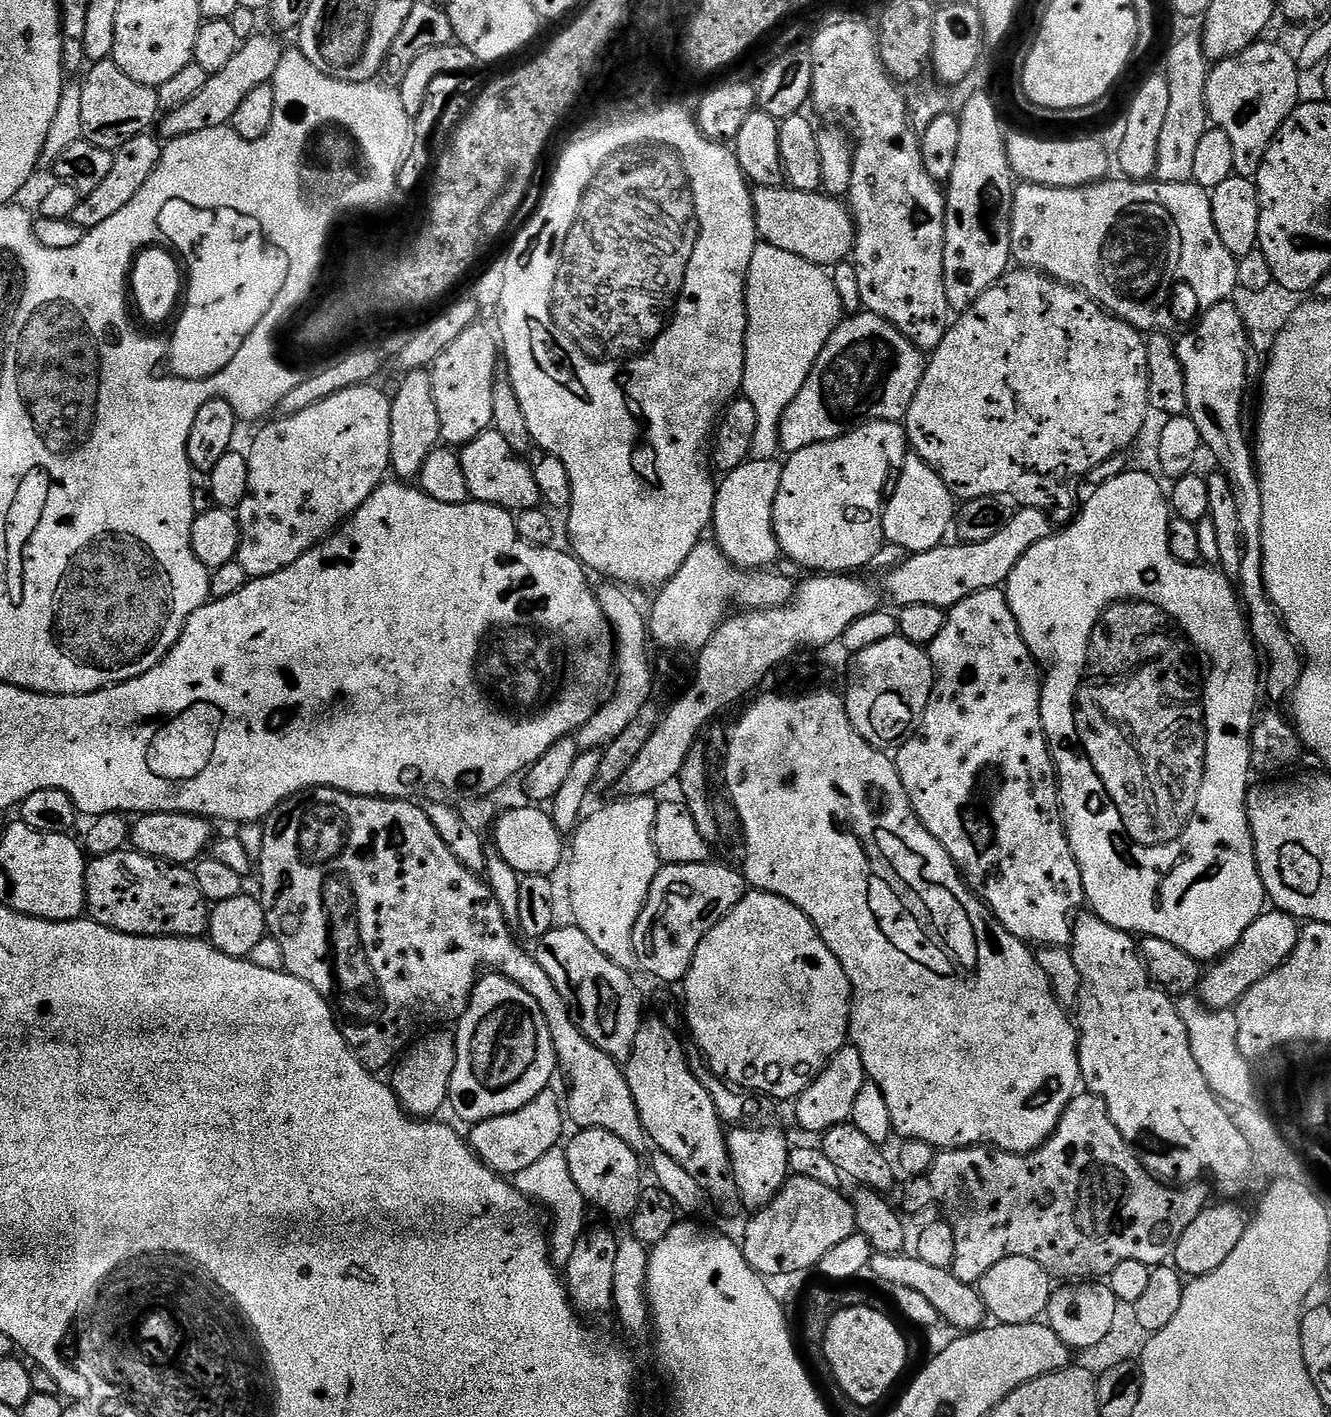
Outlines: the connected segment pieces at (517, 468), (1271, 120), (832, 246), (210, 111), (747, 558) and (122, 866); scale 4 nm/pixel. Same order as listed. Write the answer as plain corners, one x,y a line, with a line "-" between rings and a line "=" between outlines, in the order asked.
495,430
478,434
478,438
459,449
458,455
462,474
466,474
468,495
477,505
502,508
512,514
541,507
538,482
534,482
531,463
523,455
516,454
=
1257,42
1237,56
1211,65
1206,82
1205,104
1208,119
1230,138
1234,150
1233,173
1247,180
1262,170
1262,158
1270,150
1270,142
1278,134
1282,122
1290,118
1296,105
1301,103
1300,77
1297,57
1280,44
=
787,186
756,188
752,193
752,209
756,215
756,235
778,250
798,254
806,262
821,266
843,264
856,245
856,224
843,199
819,192
793,192
=
253,34
250,39
243,41
234,58
230,58
230,62
222,66
222,70
211,73
206,86
202,86
202,90
198,90
198,94
194,94
190,102
182,102
182,106
163,113
158,129
160,128
159,135
165,141
177,140
186,134
198,134
202,130
231,125
234,110
242,106
246,94
250,94
250,90
258,90
258,86
271,81
273,74
278,70
282,45
272,36
260,35
=
747,459
719,481
710,525
716,531
715,543
731,564
745,570
760,570
781,559
780,543
774,534
774,498
782,482
782,464
779,459
=
135,850
106,854
87,861
86,912
115,932
131,936
200,938
208,931
210,902
198,890
191,867
169,864

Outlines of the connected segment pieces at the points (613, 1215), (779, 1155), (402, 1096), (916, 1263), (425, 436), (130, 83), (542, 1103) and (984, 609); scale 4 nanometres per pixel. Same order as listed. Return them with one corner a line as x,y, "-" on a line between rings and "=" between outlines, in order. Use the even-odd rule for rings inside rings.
581,1128
573,1133
572,1141
566,1144
564,1153
570,1162
570,1174
574,1174
578,1190
582,1190
585,1200
595,1211
597,1208
598,1211
605,1212
609,1221
627,1221
634,1214
640,1201
641,1153
626,1146
626,1142
610,1134
610,1130
=
736,1126
727,1133
728,1153
738,1182
738,1194
745,1209
755,1214
766,1207
790,1178
788,1154
790,1143
773,1126
=
448,1030
429,1031
407,1049
406,1055
395,1065
396,1073
390,1079
390,1087
404,1105
405,1112
416,1118
432,1118
440,1107
448,1104
448,1087
455,1061
456,1038
=
873,1253
869,1269
882,1281
890,1284
892,1288
915,1290
922,1294
932,1306
937,1315
954,1328
957,1333
974,1332
985,1327
986,1313
984,1303
980,1300
979,1291
966,1282
958,1282
951,1269
934,1267
922,1262
912,1254
=
427,371
407,373
396,388
396,396
391,397
390,410
390,468
397,472
399,479
412,482
417,479
426,463
426,458
441,443
438,406
434,406
432,377
=
110,58
95,61
91,67
83,73
84,80
79,81
82,90
83,139
94,146
115,150
130,138
149,131
157,123
162,112
157,89
134,82
134,78
126,78
126,74
122,74
122,70
=
549,1090
538,1094
538,1098
522,1106
522,1110
514,1110
510,1114
471,1125
469,1132
472,1133
467,1133
466,1139
486,1167
505,1178
515,1178
522,1170
526,1170
526,1166
538,1162
542,1154
561,1143
560,1135
564,1132
564,1124
566,1125
566,1112
561,1097
559,1100
554,1092
=
987,588
978,594
970,594
970,598
947,609
946,626
942,626
942,634
938,634
938,638
934,638
930,645
930,655
936,681
932,687
930,702
926,706
926,714
916,734
900,745
894,756
902,786
906,786
906,794
926,830
930,830
930,834
934,834
938,842
942,842
946,854
950,854
960,875
964,877
964,883
987,904
998,922
1006,926
1006,930
1010,930
1010,934
1029,946
1068,948
1072,942
1072,927
1076,925
1076,917
1081,915
1086,904
1082,874
1070,850
1068,832
1064,829
1064,809
1060,807
1056,765
1052,763
1052,752
1048,749
1048,739
1044,736
1044,723
1040,713
1042,672
1018,630
1018,622
1010,610
1007,595
1000,588

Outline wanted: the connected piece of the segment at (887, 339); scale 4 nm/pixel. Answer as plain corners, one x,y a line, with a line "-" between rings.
861,310
841,319
834,334
830,334
822,354
818,354
818,362
814,362
814,370
810,370
806,386
798,390
798,398
794,398
782,414
780,452
791,454
806,450
806,446
830,442
870,422
903,421
910,410
910,402
914,402
914,394
918,394
925,363
926,356
921,348
914,346
914,342
907,340
895,326
873,312

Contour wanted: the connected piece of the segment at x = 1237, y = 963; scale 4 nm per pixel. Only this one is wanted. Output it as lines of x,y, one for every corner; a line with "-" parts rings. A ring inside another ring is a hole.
1265,910
1246,930
1236,948
1211,965
1200,978
1198,997
1205,1009
1228,1010
1240,1003
1240,999
1262,978
1266,978
1278,966
1282,966
1294,954
1300,941
1301,921
1279,910

